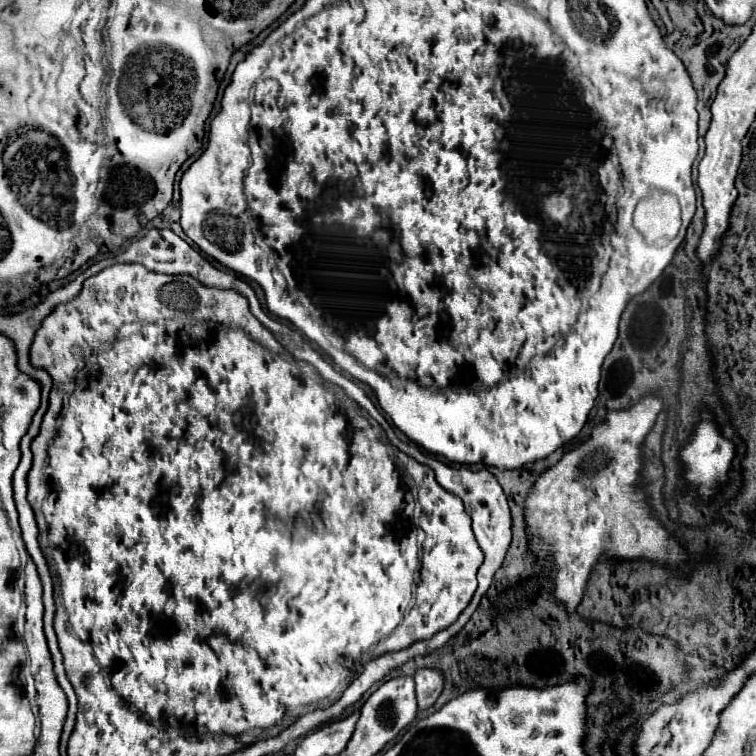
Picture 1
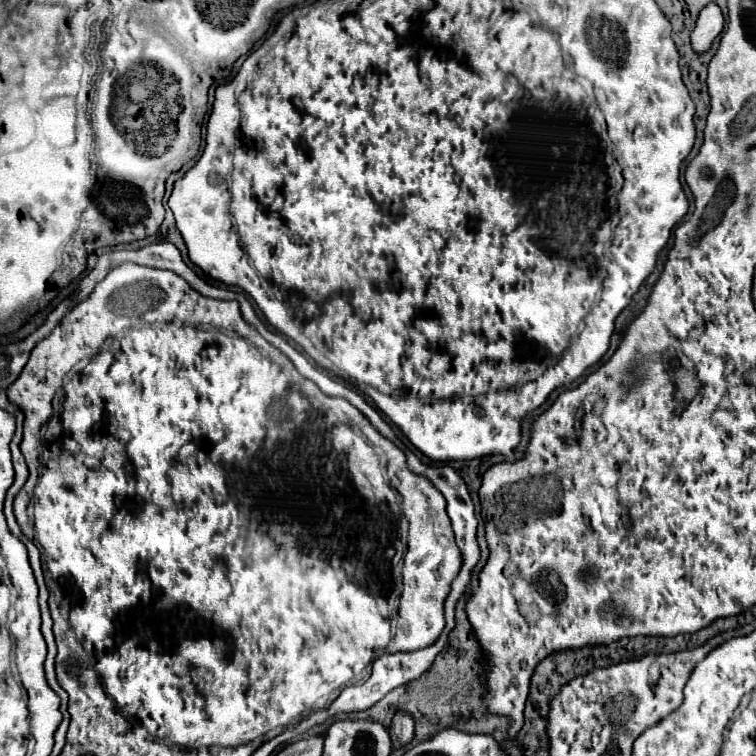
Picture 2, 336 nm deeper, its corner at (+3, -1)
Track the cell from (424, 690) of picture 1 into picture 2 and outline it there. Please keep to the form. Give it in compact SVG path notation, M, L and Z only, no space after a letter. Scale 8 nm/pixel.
M399 711L393 717L393 723L389 727L389 735L391 735L391 743L393 749L401 749L405 745L409 745L413 741L413 731L415 731L415 721L411 715L407 715L405 711Z

